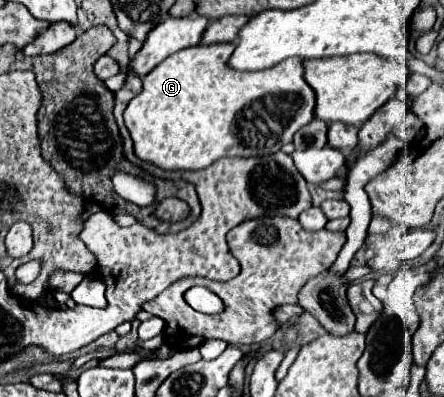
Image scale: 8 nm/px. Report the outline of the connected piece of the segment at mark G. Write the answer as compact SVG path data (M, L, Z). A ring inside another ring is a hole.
M233 44L191 46L165 58L143 78L143 90L127 104L123 116L133 138L135 156L161 170L201 170L219 158L255 158L279 152L293 140L293 134L313 120L315 94L303 80L299 58L287 58L275 68L237 72L227 68Z

